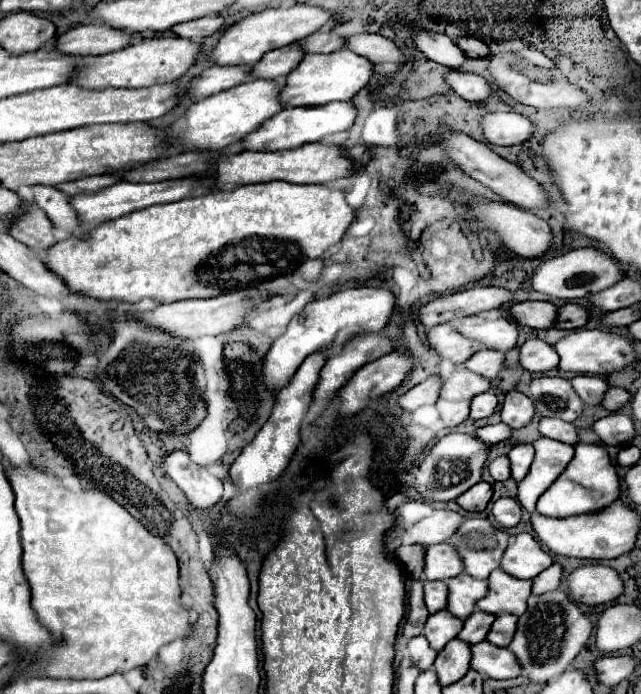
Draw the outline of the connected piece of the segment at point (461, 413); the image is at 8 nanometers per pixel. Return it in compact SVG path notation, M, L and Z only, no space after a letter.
M439 402L441 404L441 418L447 426L457 426L469 416L469 406L453 404L453 402Z

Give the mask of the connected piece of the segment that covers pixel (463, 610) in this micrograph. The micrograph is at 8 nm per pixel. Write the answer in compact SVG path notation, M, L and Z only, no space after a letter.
M465 572L455 578L449 578L447 586L449 586L447 610L463 620L475 610L477 600L481 600L487 594L487 582L477 580Z

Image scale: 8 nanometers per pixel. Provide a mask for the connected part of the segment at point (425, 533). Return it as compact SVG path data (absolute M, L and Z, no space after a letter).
M435 510L433 516L423 518L415 526L407 528L401 538L405 544L421 544L421 546L433 546L439 542L447 542L463 524L463 516L451 510Z

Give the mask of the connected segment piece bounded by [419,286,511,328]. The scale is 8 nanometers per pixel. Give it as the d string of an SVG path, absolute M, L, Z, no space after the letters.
M497 286L469 288L427 302L419 312L419 320L425 328L431 328L449 322L453 318L473 316L479 314L481 310L495 310L507 304L511 304L511 292L505 288L497 288Z

